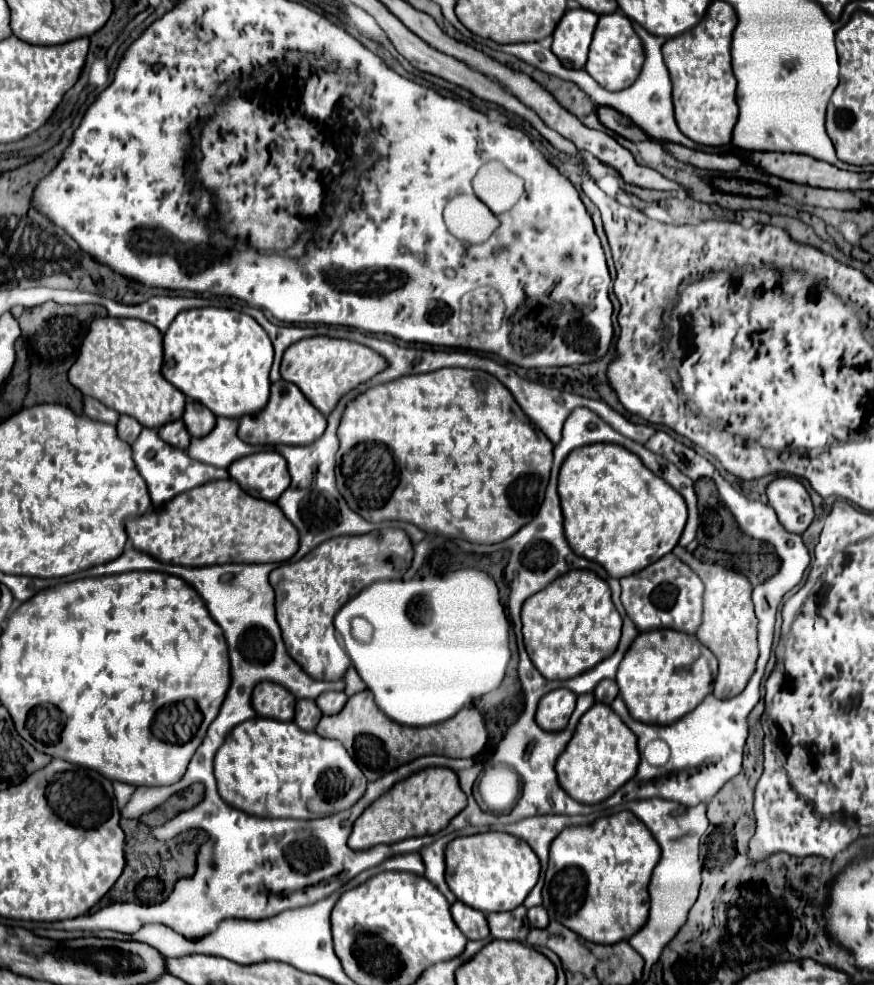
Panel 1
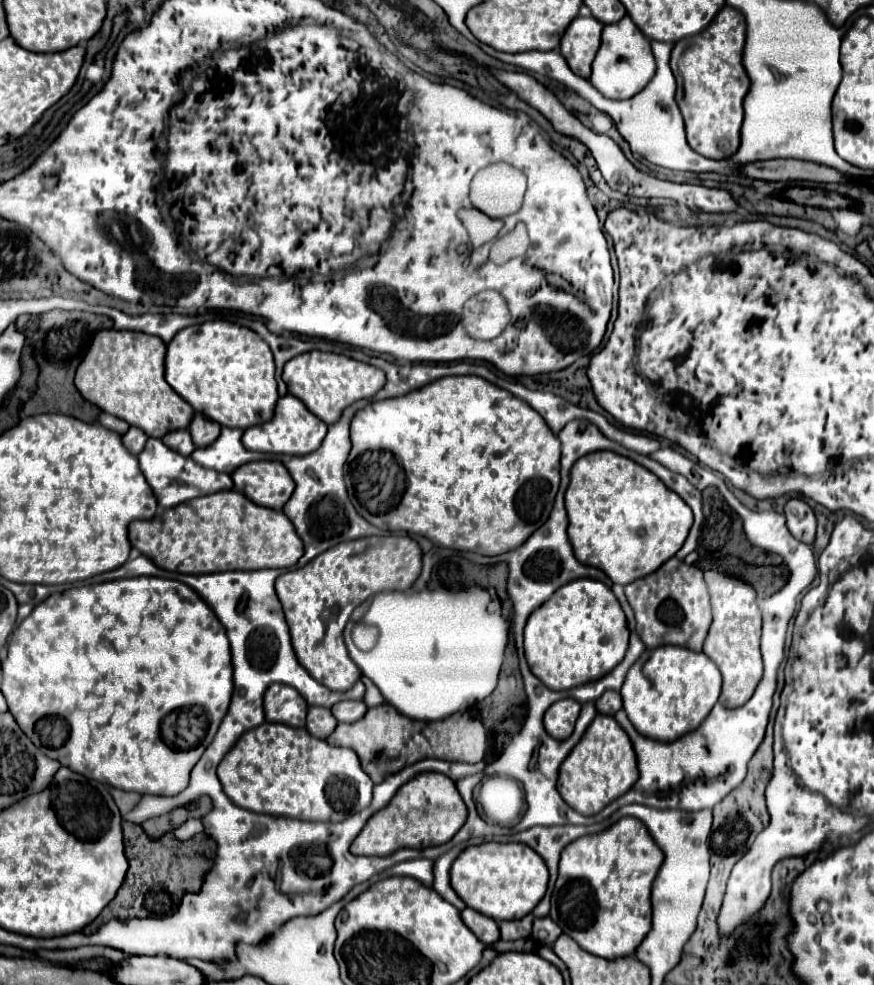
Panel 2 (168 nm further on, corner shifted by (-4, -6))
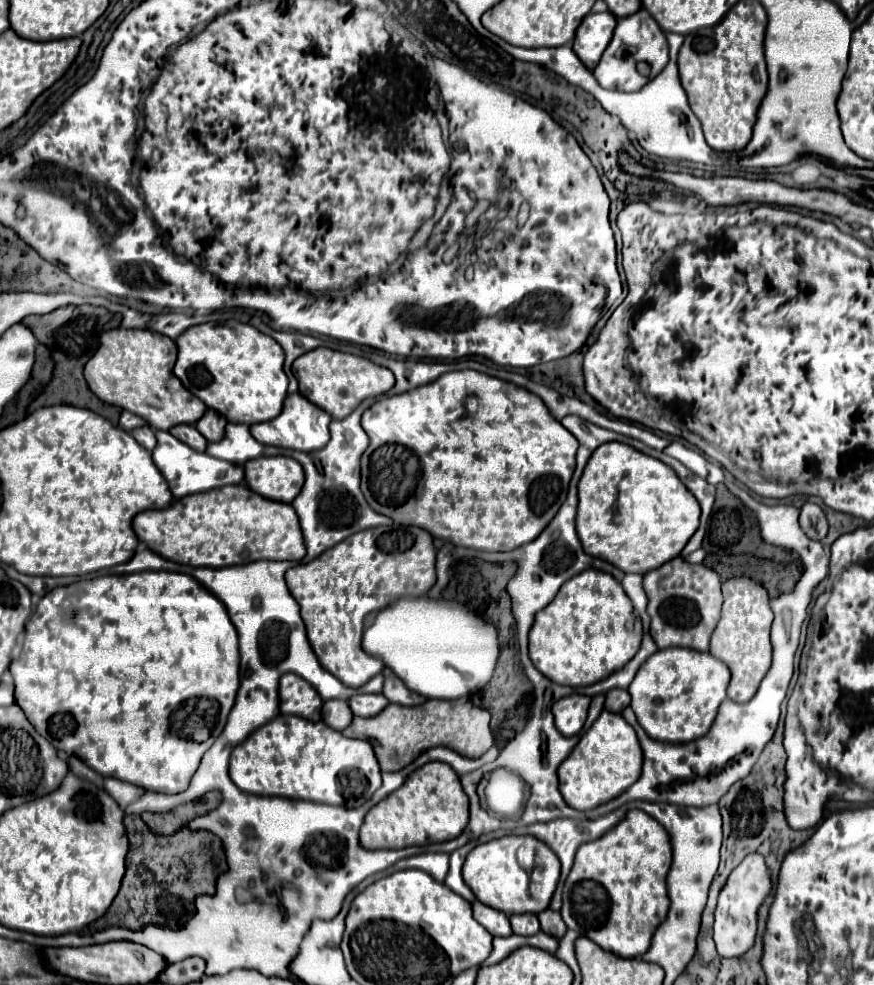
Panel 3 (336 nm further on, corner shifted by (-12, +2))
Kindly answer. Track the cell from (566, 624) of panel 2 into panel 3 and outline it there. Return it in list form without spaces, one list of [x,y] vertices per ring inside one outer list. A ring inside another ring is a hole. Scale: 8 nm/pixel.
[[[587,569],[575,575],[573,579],[569,579],[559,589],[555,599],[547,607],[543,607],[539,615],[535,615],[535,623],[529,631],[529,655],[531,655],[533,665],[543,675],[547,675],[547,679],[559,685],[585,687],[585,685],[593,685],[605,679],[613,671],[621,669],[627,661],[631,661],[641,645],[641,633],[643,633],[641,619],[635,615],[633,603],[623,591],[621,583],[605,571]]]

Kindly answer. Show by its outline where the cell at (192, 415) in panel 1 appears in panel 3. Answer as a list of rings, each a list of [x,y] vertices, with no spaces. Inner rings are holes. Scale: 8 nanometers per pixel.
[[[207,409],[205,415],[195,423],[197,431],[199,431],[207,441],[223,439],[223,435],[225,435],[225,425],[227,425],[227,419],[223,419],[223,415],[219,415],[219,413],[213,411],[213,409]]]

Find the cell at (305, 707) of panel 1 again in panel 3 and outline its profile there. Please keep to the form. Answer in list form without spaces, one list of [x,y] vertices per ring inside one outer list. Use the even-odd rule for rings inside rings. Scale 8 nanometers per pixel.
[[[333,699],[333,701],[325,701],[325,703],[323,703],[323,707],[321,707],[321,717],[323,717],[323,721],[325,721],[329,727],[333,727],[335,731],[343,731],[343,729],[351,723],[353,713],[351,713],[351,709],[349,709],[349,705],[347,705],[345,701]]]

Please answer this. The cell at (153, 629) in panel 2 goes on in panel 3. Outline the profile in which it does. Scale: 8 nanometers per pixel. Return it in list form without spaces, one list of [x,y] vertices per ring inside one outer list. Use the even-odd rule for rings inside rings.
[[[143,571],[131,575],[105,575],[89,581],[79,581],[69,587],[57,587],[49,591],[37,605],[25,627],[25,641],[21,657],[11,661],[11,675],[15,679],[15,703],[23,709],[29,723],[53,743],[59,751],[83,759],[91,769],[103,777],[115,777],[127,783],[135,783],[147,791],[159,793],[181,793],[189,787],[193,773],[197,771],[203,753],[215,743],[223,731],[227,715],[235,703],[239,689],[239,643],[237,631],[227,615],[223,603],[207,591],[197,579],[183,573],[171,571]]]

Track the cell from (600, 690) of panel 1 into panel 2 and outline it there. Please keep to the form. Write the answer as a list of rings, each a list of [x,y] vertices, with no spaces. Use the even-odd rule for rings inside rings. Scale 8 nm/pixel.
[[[605,691],[597,701],[597,711],[603,715],[615,715],[621,709],[621,695],[617,691]]]

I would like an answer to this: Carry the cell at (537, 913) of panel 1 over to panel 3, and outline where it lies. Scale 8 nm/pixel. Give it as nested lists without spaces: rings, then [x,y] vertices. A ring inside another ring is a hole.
[[[545,909],[545,911],[541,911],[537,917],[539,917],[539,921],[541,921],[541,931],[543,931],[543,933],[547,933],[547,935],[551,935],[551,937],[557,937],[557,939],[561,939],[561,937],[565,935],[567,925],[563,923],[559,911]]]

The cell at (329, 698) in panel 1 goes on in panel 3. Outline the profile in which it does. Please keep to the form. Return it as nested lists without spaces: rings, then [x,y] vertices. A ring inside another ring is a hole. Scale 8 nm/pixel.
[[[357,693],[347,703],[349,703],[353,715],[357,715],[357,717],[371,717],[371,715],[377,715],[379,711],[383,711],[389,701],[381,693],[377,693],[377,695]]]

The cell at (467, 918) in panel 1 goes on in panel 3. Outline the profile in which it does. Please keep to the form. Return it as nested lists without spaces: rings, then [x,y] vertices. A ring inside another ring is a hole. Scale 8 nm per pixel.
[[[481,901],[473,903],[473,917],[493,935],[493,937],[509,937],[511,935],[511,925],[509,917],[497,909],[491,909],[483,905]]]

